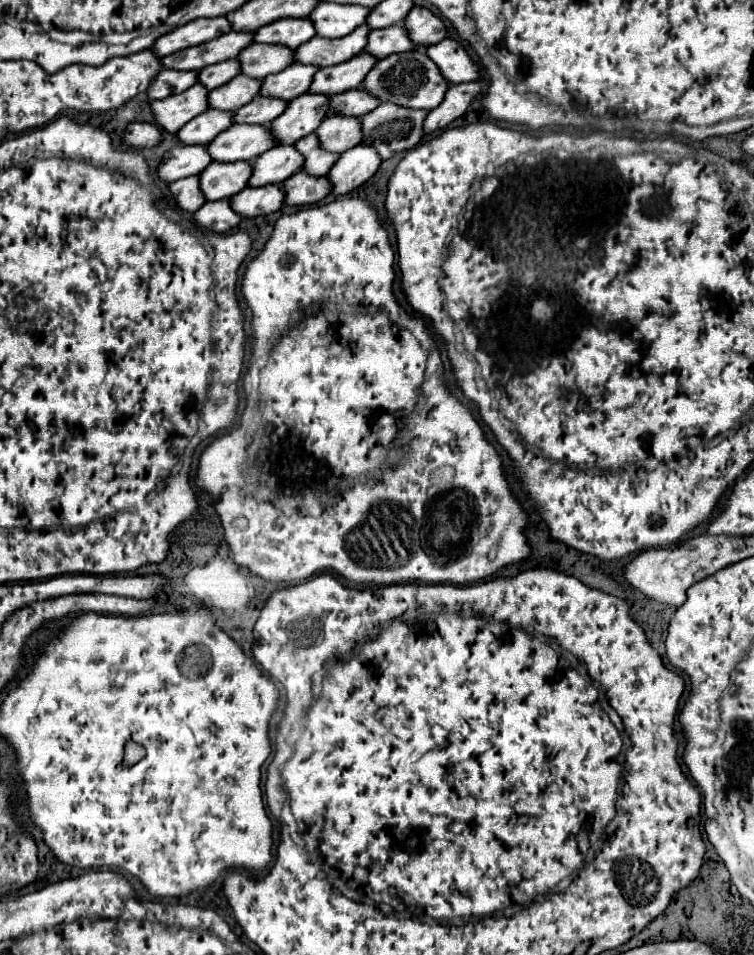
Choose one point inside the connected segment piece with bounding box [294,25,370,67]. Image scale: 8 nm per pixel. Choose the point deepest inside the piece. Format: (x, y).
(320, 52)

